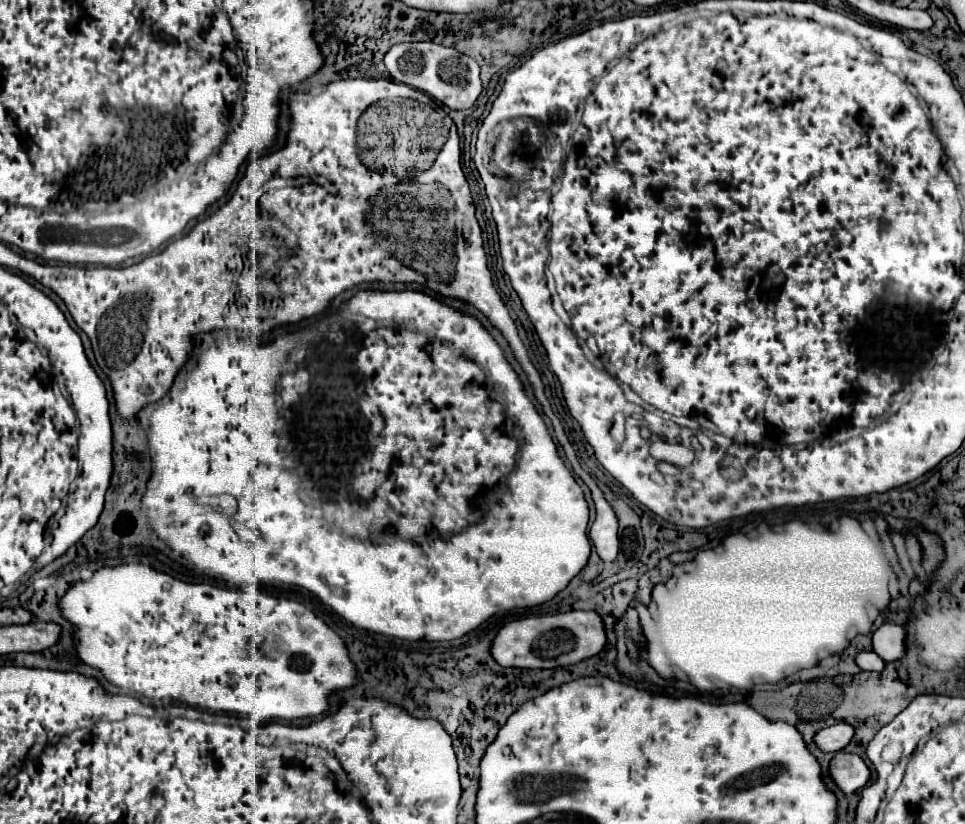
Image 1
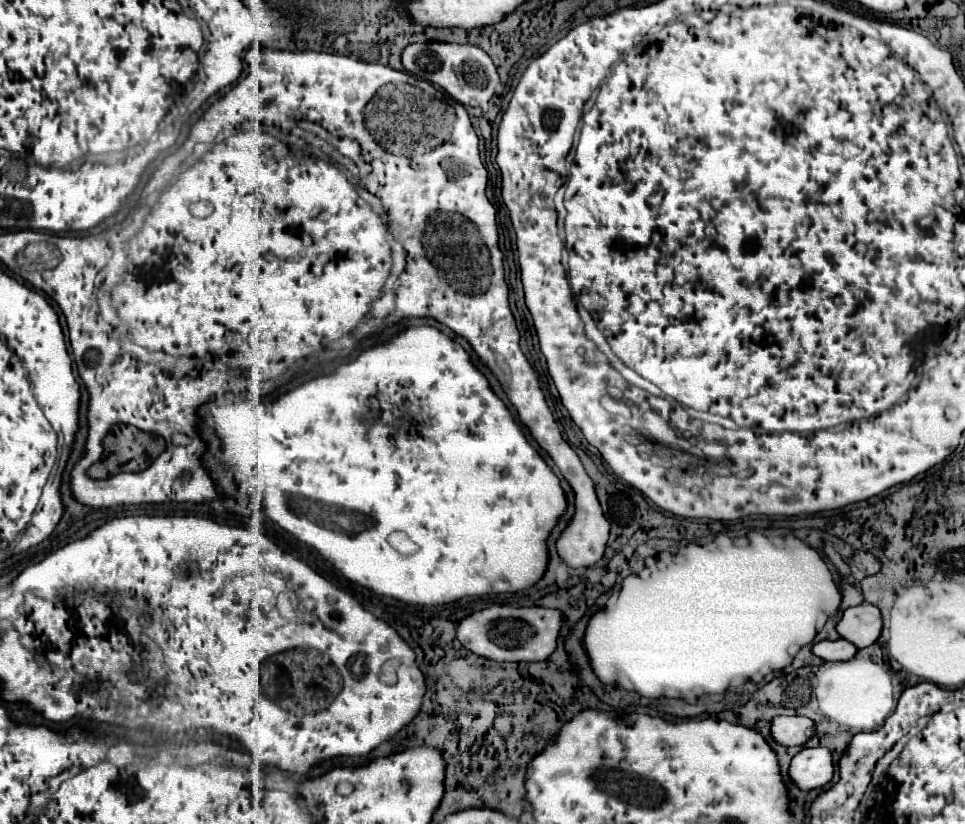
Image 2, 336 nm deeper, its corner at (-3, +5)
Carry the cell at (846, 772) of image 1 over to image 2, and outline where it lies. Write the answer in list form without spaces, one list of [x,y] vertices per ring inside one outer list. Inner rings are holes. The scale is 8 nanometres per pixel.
[[[824,747],[800,749],[790,761],[788,775],[802,791],[824,787],[834,775],[830,751],[826,751]]]

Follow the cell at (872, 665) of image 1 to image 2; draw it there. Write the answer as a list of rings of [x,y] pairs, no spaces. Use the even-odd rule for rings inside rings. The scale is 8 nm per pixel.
[[[836,639],[836,641],[818,641],[812,645],[812,653],[824,661],[848,661],[856,655],[856,647],[846,641],[846,639]]]

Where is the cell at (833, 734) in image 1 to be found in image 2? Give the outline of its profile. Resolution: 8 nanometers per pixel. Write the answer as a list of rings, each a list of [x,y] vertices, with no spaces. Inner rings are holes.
[[[774,717],[770,735],[784,747],[804,745],[814,735],[814,723],[808,717]]]

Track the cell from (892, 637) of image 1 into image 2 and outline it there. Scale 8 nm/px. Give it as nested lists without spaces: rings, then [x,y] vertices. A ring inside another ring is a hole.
[[[870,603],[850,607],[842,613],[840,621],[836,623],[836,631],[842,639],[854,643],[858,649],[868,647],[876,643],[882,631],[880,609]]]

